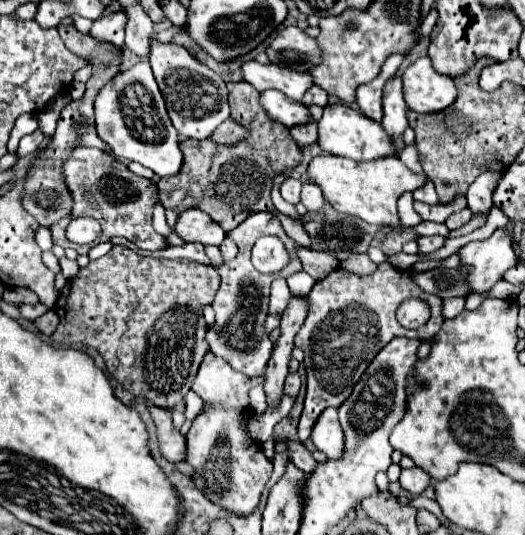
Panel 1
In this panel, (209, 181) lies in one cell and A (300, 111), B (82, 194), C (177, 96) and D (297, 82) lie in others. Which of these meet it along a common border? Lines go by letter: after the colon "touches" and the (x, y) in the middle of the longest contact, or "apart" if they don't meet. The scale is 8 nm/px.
A: touches (267, 115)
B: touches (158, 192)
C: touches (228, 99)
D: touches (251, 84)

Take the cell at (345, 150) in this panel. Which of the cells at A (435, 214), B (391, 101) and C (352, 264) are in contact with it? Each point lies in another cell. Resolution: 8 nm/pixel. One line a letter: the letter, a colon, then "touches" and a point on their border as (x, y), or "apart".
A: apart
B: touches (385, 130)
C: apart

